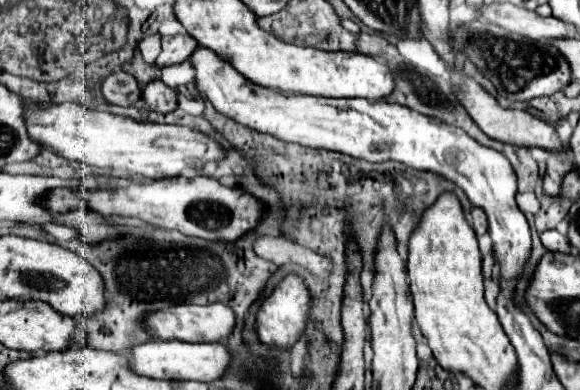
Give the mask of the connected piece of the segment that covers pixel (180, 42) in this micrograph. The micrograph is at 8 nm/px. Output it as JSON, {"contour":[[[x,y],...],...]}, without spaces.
{"contour":[[[179,34],[179,36],[163,36],[161,46],[163,46],[163,50],[155,60],[157,68],[175,66],[175,64],[185,62],[193,54],[197,42],[193,42],[193,38],[189,38],[187,34],[183,34],[183,36]]]}

